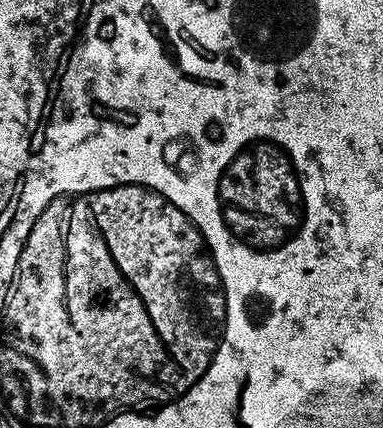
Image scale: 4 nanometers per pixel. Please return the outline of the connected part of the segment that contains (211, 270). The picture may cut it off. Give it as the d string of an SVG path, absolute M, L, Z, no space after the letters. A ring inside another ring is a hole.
M114 181L111 185L99 185L89 194L89 200L91 220L94 221L95 226L99 228L100 235L105 239L105 243L109 247L109 255L113 255L113 263L117 263L121 275L125 275L125 279L137 291L141 303L145 303L145 311L149 311L149 319L153 319L153 327L157 331L157 335L168 341L175 349L179 361L183 361L183 369L187 369L187 378L190 381L195 381L195 389L199 389L199 385L203 385L203 380L207 378L207 373L211 373L211 369L215 369L215 361L219 361L219 352L227 341L227 325L231 325L231 297L223 297L225 288L223 269L219 269L219 257L215 257L215 245L211 245L211 237L207 237L207 229L203 229L203 225L199 225L199 221L195 221L195 217L191 217L191 213L187 213L187 209L183 209L183 205L179 205L179 201L174 201L172 197L166 197L160 193L153 195L151 188L143 181ZM205 287L211 289L211 293L207 293L207 297L196 294L198 289Z

